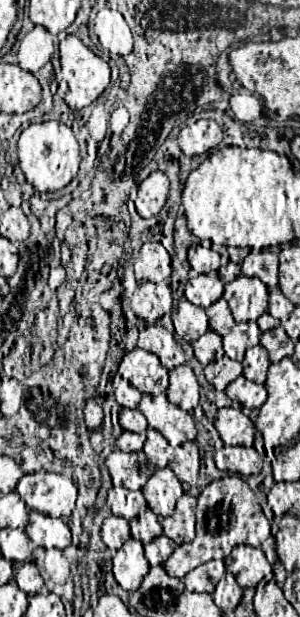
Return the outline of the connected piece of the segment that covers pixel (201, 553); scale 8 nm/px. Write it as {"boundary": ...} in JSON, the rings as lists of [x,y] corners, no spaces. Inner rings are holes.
{"boundary":[[[226,476],[208,484],[198,496],[196,506],[196,538],[190,544],[180,544],[166,560],[164,568],[174,578],[184,578],[196,566],[226,558],[230,550],[238,544],[260,546],[270,536],[270,522],[264,516],[256,494],[240,476]]]}

